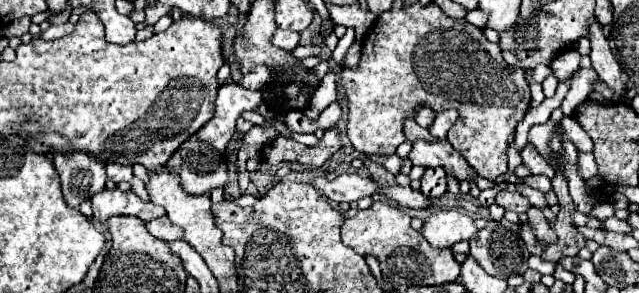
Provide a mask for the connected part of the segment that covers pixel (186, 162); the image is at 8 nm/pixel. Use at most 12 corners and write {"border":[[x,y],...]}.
{"border":[[220,85],[216,115],[166,163],[186,193],[228,185],[226,147],[262,91]]}

